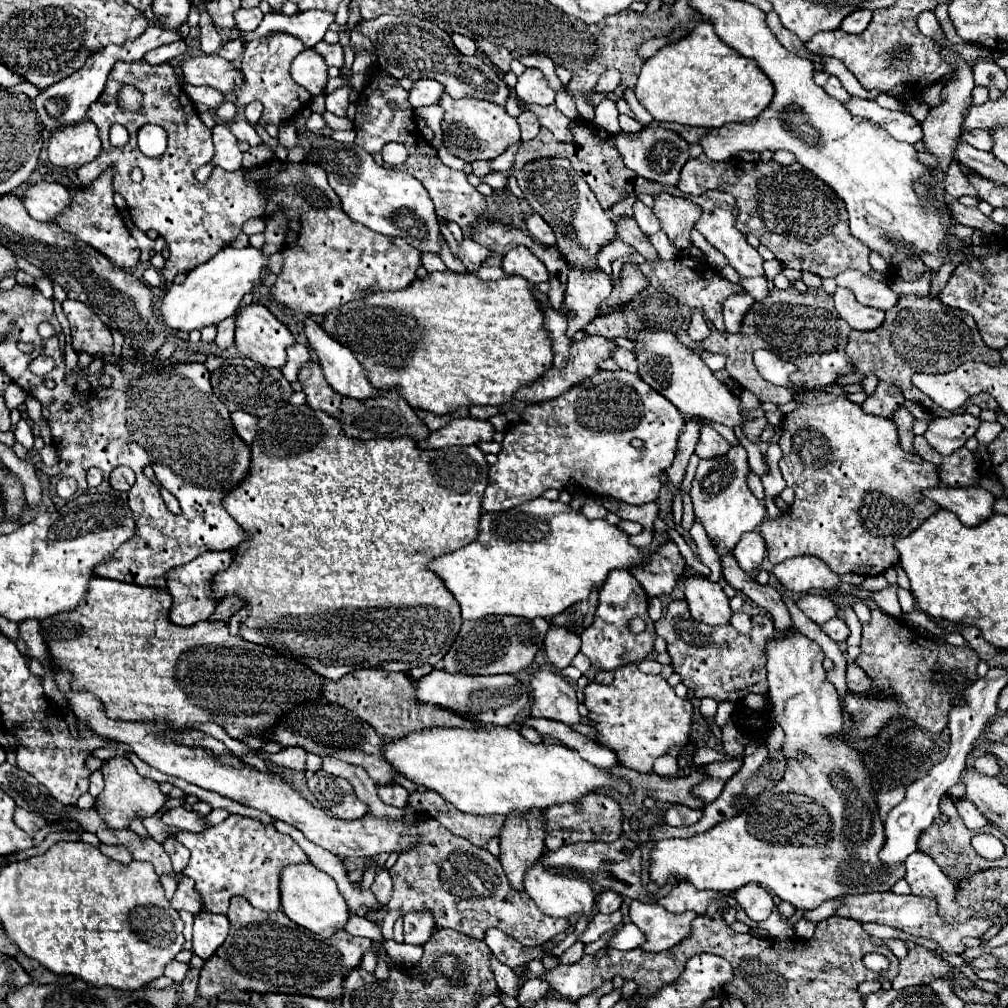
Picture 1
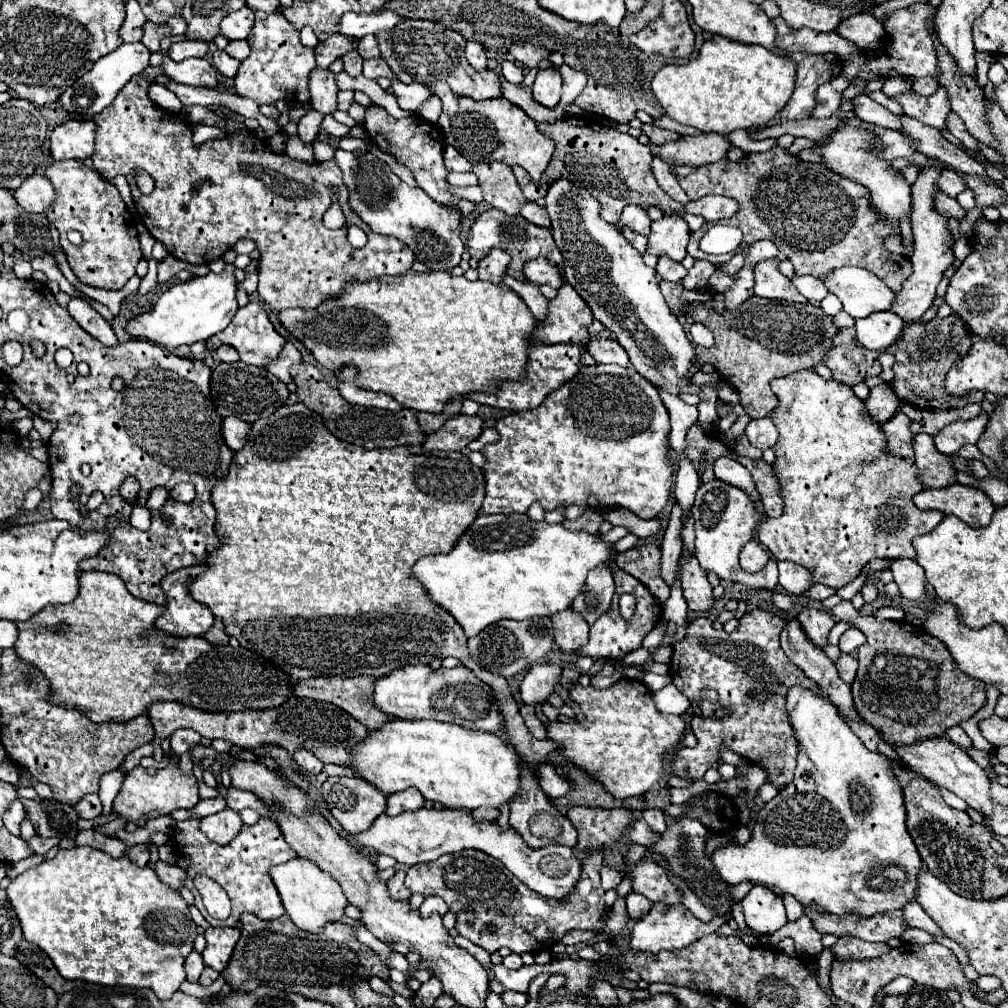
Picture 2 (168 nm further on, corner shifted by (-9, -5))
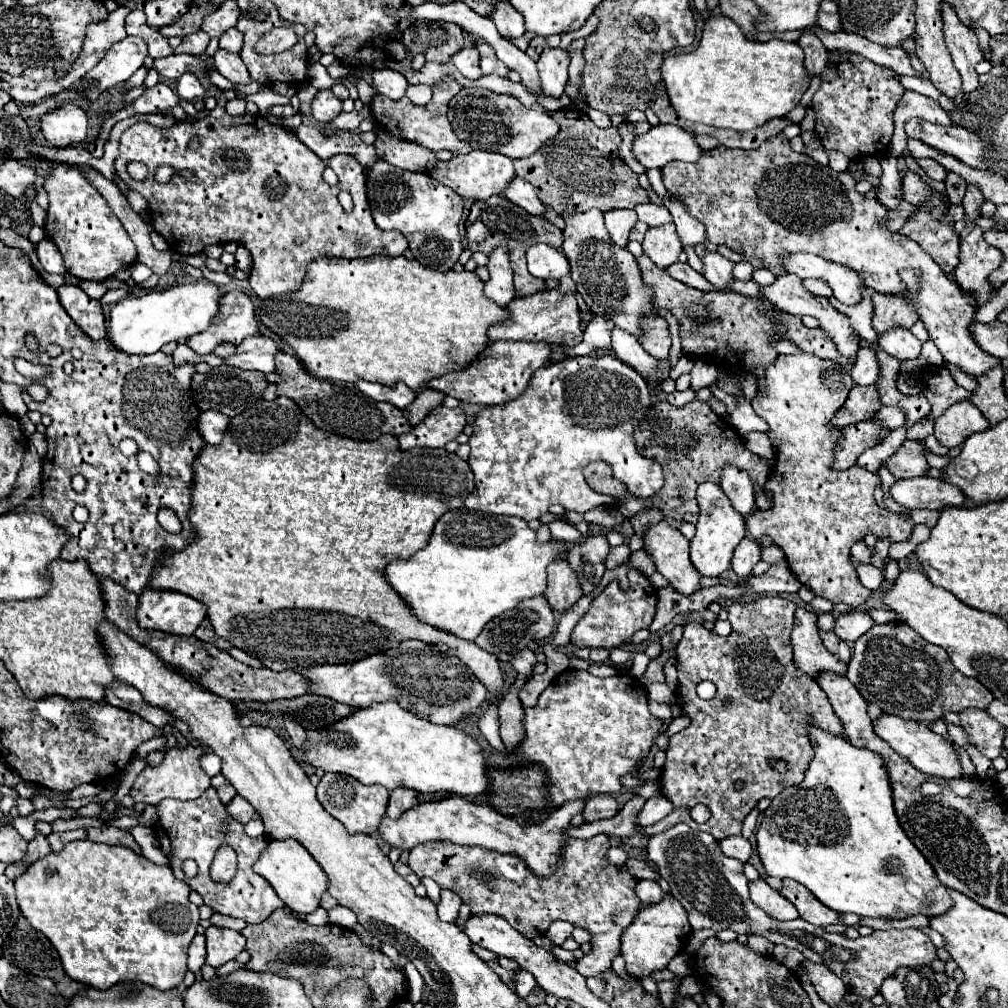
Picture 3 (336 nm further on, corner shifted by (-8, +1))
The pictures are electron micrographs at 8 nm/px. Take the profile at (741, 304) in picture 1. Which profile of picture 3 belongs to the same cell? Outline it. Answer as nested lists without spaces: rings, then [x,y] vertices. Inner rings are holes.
[[[704,251],[700,259],[704,265],[704,277],[718,289],[726,289],[726,285],[730,285],[730,281],[734,279],[732,277],[734,263],[724,259],[720,253],[710,253],[710,251]]]

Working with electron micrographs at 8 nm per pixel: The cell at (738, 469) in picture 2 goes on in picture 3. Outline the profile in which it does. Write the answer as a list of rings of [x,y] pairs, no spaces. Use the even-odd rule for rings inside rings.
[[[726,467],[720,487],[724,489],[726,497],[730,499],[730,505],[738,509],[742,517],[748,517],[750,511],[754,511],[754,489],[752,481],[742,469],[738,467]]]

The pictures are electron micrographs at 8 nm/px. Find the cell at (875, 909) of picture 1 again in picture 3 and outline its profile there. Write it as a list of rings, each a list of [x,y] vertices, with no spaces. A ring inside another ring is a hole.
[[[784,879],[782,889],[778,891],[782,897],[786,897],[800,913],[800,917],[812,925],[836,925],[842,923],[838,913],[834,913],[832,909],[826,909],[826,905],[822,905],[804,885],[792,881],[792,879]]]

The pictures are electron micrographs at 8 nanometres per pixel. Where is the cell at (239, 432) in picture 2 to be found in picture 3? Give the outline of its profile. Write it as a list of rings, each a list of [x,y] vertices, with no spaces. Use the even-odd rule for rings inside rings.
[[[218,411],[198,413],[196,423],[198,423],[200,437],[210,445],[218,445],[218,441],[222,441],[222,433],[226,431],[226,421],[228,417],[222,417],[222,413]]]

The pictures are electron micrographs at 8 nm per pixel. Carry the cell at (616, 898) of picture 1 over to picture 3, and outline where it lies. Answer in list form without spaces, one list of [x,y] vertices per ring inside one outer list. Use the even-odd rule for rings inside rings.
[[[650,879],[640,881],[638,887],[636,887],[636,893],[638,893],[638,897],[642,899],[644,905],[648,905],[648,903],[658,903],[658,901],[666,895],[666,893],[662,891],[662,887],[660,887],[656,881],[650,881]]]

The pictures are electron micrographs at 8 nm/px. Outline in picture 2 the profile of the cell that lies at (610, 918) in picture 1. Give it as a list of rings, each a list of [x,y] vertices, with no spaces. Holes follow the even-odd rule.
[[[575,929],[575,931],[569,931],[569,933],[563,937],[563,943],[565,943],[565,945],[587,943],[587,941],[591,941],[591,939],[595,939],[595,937],[597,937],[595,931],[579,931],[579,929]]]

